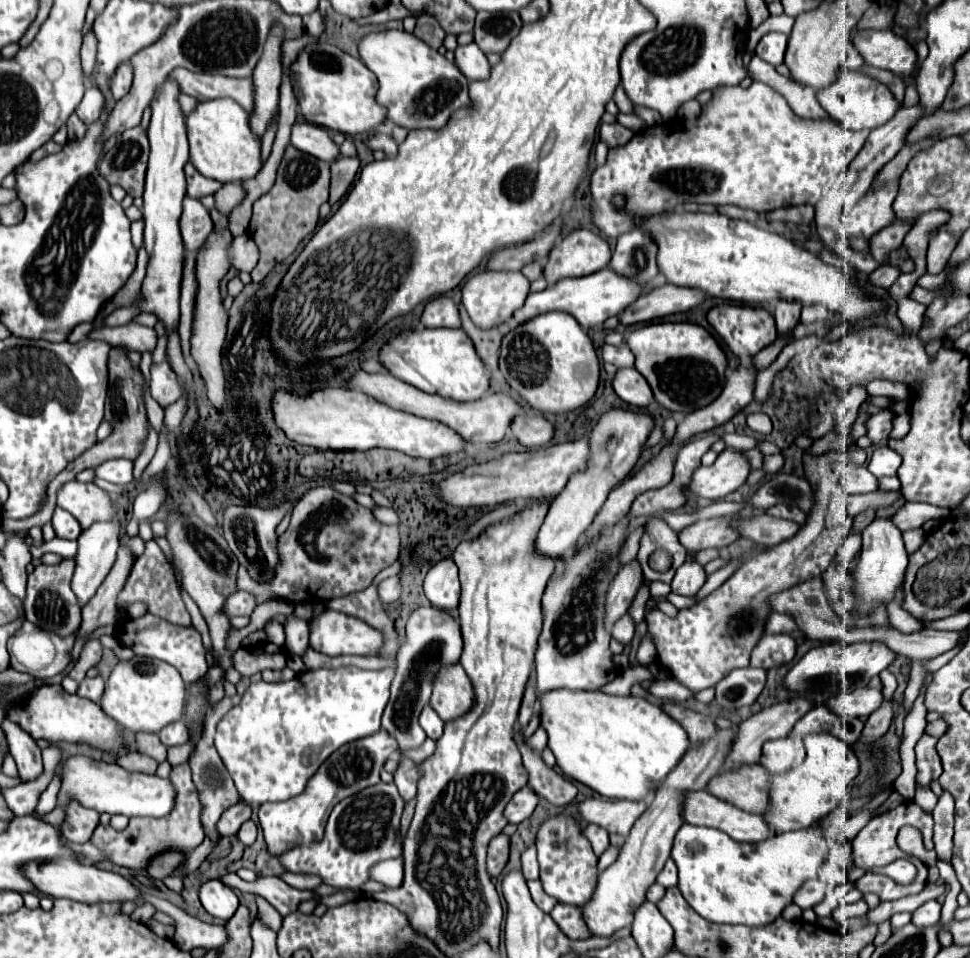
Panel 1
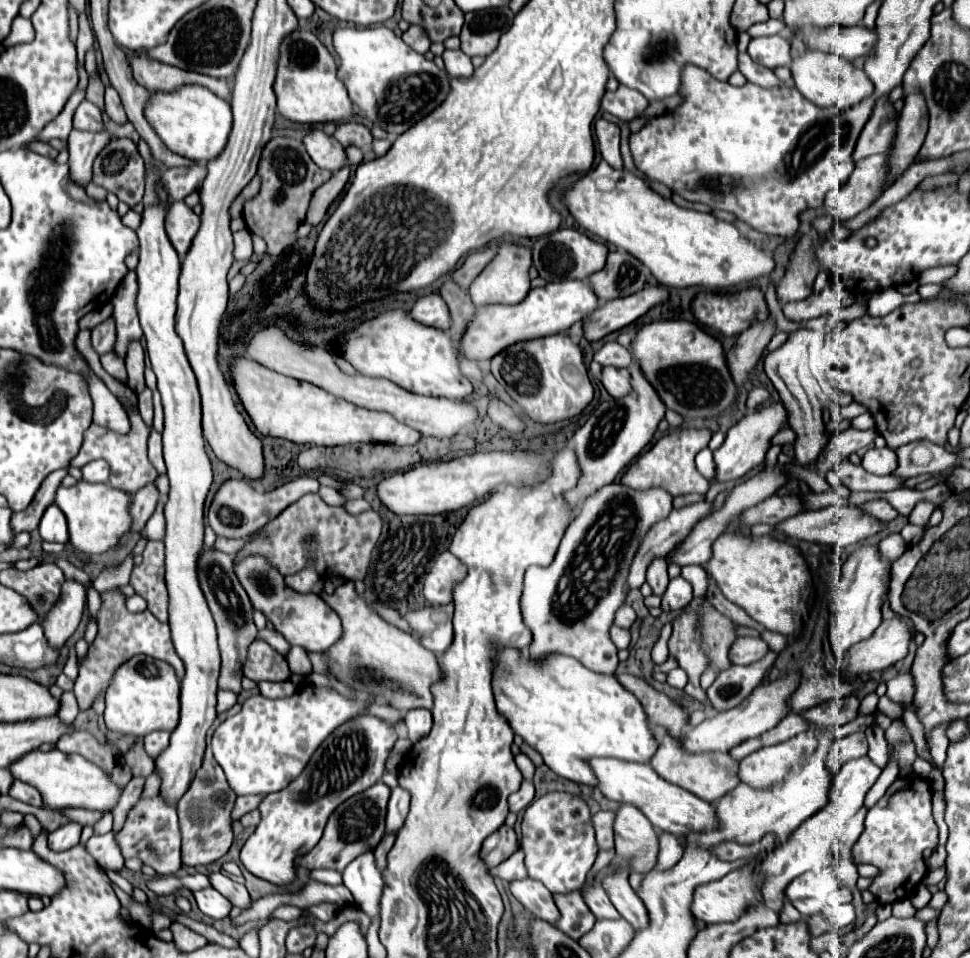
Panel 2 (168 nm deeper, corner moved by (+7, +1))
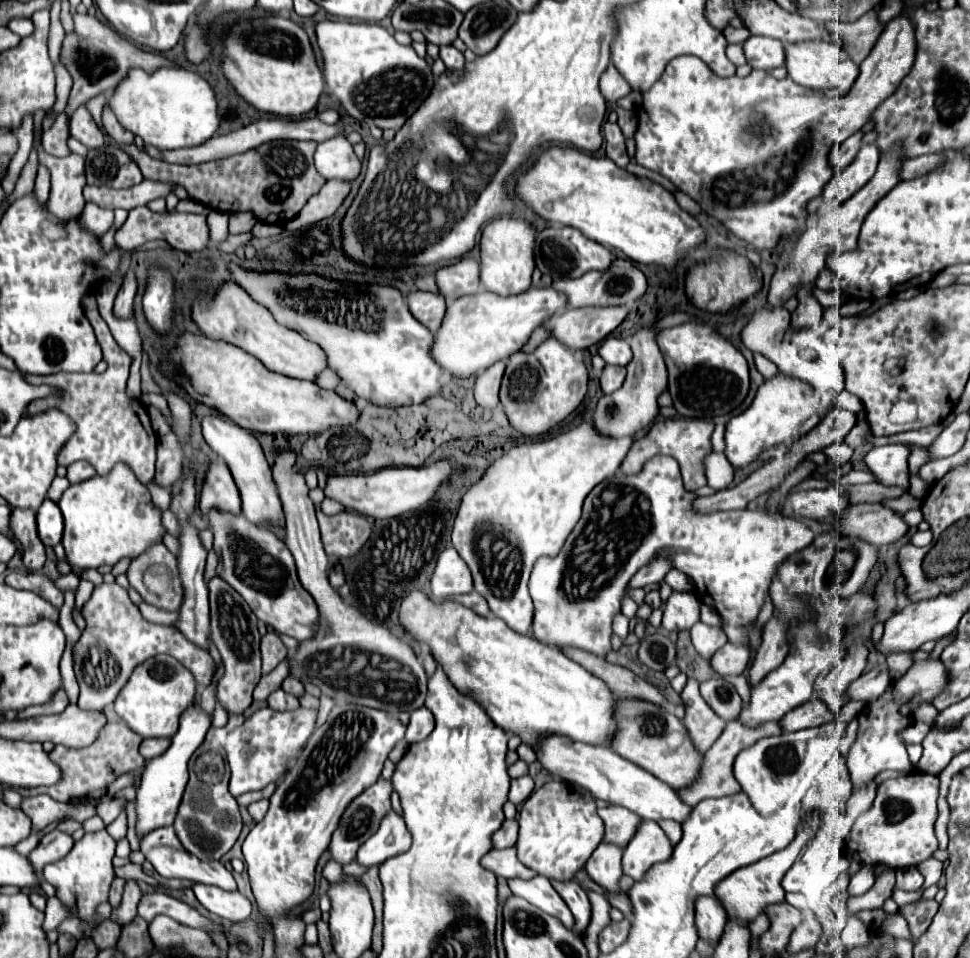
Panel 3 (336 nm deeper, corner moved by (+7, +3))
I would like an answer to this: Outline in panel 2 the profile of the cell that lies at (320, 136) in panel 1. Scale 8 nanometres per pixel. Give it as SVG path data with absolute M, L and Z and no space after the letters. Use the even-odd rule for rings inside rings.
M320 128L308 132L302 138L302 142L304 142L306 152L310 154L310 158L320 168L336 172L338 168L342 168L346 164L346 154L344 154L342 144L338 144L338 140L334 140L332 136L326 138L326 134Z

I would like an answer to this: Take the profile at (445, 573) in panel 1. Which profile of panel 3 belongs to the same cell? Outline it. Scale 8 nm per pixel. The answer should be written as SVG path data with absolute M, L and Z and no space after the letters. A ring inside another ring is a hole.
M446 548L436 564L432 576L432 596L434 598L448 598L454 594L468 594L474 590L472 574L466 562L454 548Z

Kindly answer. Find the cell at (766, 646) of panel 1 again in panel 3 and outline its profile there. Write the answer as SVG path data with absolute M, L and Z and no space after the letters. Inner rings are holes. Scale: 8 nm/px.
M726 644L710 658L710 668L718 676L736 676L744 672L744 668L748 666L748 658L750 658L748 648Z

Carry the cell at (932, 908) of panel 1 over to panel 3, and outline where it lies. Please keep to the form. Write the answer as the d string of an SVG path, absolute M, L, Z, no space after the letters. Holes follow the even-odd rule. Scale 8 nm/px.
M908 866L906 870L896 870L896 888L900 890L918 890L924 878L916 866Z

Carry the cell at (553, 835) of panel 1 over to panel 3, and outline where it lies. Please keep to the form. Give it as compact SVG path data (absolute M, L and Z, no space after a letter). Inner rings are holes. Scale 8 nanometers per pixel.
M552 780L534 790L522 804L518 822L520 836L516 848L520 862L542 876L556 880L574 878L604 838L604 822L596 814L592 794L568 782Z

